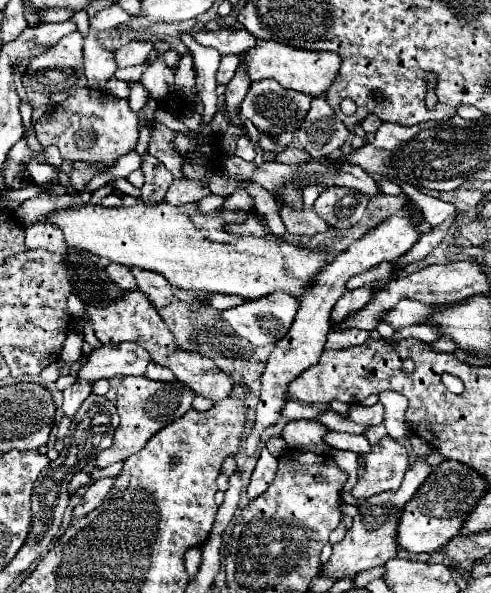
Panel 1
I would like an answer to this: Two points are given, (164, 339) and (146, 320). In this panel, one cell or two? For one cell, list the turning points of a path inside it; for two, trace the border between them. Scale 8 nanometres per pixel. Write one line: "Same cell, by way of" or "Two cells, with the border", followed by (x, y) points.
Same cell, by way of (151, 330)

